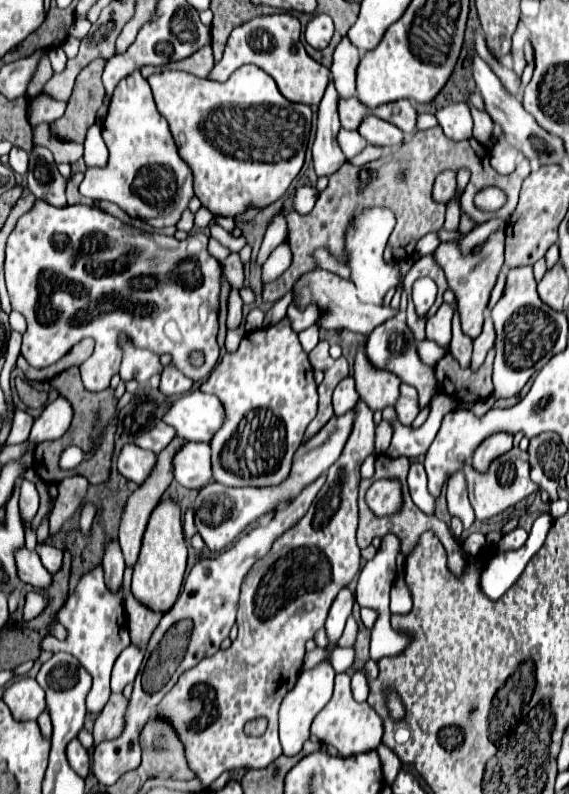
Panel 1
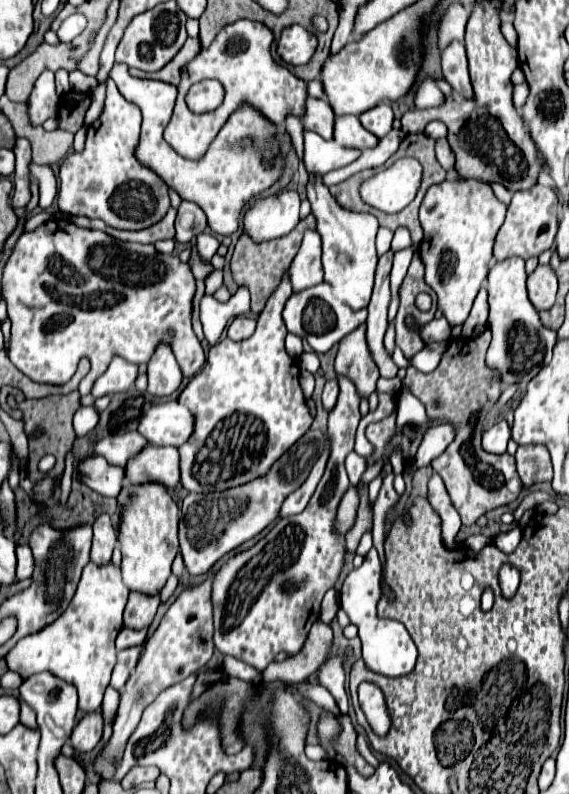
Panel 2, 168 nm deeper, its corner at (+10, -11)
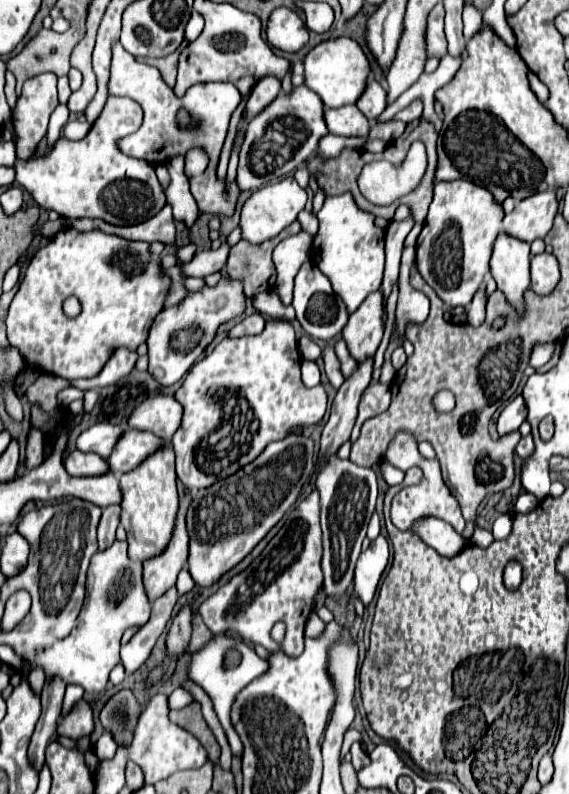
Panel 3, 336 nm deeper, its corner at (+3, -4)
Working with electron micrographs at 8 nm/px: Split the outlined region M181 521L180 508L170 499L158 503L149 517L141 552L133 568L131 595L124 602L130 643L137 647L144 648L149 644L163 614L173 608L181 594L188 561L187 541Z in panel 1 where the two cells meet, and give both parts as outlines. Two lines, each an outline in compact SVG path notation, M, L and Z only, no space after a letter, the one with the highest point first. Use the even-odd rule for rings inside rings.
M174 500L158 503L149 517L141 552L133 568L131 596L156 613L164 614L173 608L186 578L188 548L181 521L180 508Z
M131 595L124 602L124 608L130 643L144 648L149 644L154 629L158 627L160 619L163 618L163 613L150 611Z

